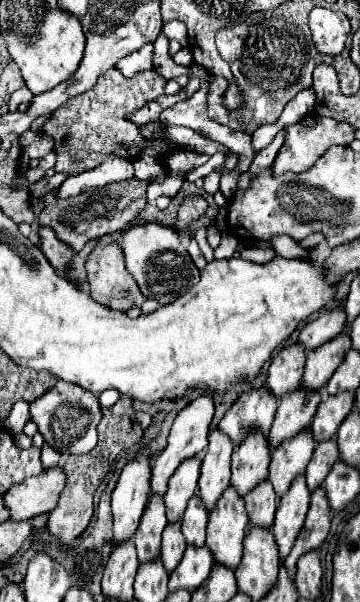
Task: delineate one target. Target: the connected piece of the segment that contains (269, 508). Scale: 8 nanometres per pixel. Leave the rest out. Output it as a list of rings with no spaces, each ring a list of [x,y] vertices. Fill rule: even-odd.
[[[263,481],[245,497],[245,507],[249,513],[249,527],[259,527],[259,529],[271,529],[273,519],[275,519],[275,509],[277,509],[277,495],[269,481]]]

